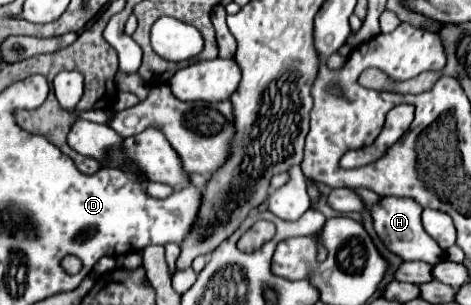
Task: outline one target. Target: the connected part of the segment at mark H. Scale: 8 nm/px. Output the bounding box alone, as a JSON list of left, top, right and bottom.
[366,197,444,265]

